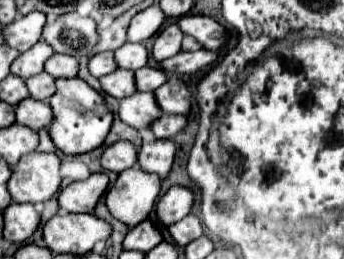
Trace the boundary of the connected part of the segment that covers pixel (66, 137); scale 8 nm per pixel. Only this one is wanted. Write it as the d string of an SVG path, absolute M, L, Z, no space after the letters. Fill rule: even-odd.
M57 78L57 90L49 98L49 106L53 110L53 120L47 126L47 132L53 144L63 154L85 154L103 144L111 128L111 112L105 106L105 100L99 92L95 92L85 80L81 78Z

